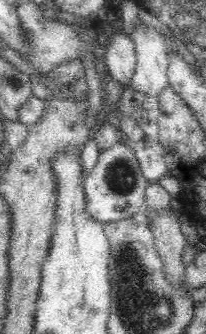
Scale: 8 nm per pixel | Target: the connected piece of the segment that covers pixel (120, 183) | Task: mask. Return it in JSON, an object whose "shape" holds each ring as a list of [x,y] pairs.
{"shape":[[[120,140],[113,148],[99,151],[97,164],[84,178],[85,212],[103,225],[131,218],[143,210],[148,180],[143,177],[135,151]]]}

